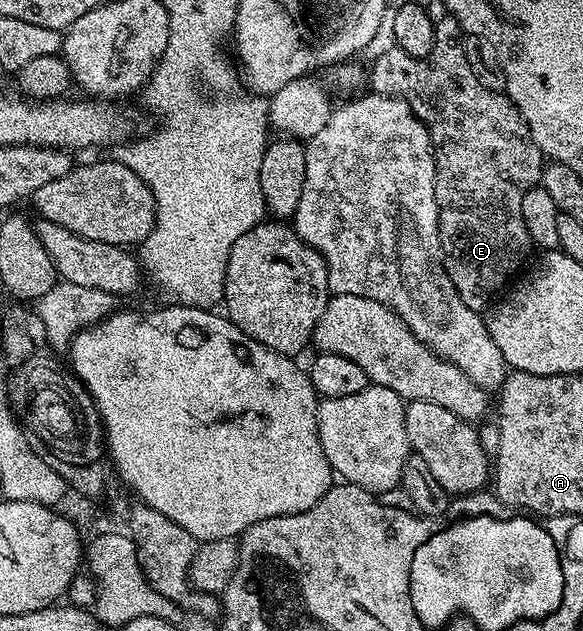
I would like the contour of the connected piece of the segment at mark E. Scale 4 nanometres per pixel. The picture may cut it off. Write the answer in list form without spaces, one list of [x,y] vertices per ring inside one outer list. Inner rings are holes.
[[[438,40],[423,59],[409,64],[411,65],[406,69],[401,69],[399,58],[393,57],[388,61],[385,57],[377,57],[373,61],[373,74],[370,77],[368,74],[367,81],[368,84],[369,81],[373,84],[370,85],[372,92],[392,91],[396,96],[402,97],[429,131],[437,159],[435,199],[445,270],[455,291],[459,291],[459,299],[463,299],[467,307],[481,311],[494,300],[498,290],[526,264],[525,256],[531,250],[531,242],[527,227],[523,227],[521,204],[525,192],[542,180],[543,155],[535,139],[531,139],[531,131],[515,103],[504,92],[487,87],[477,78],[475,71],[471,71],[471,63],[467,63],[467,55],[460,44],[452,45],[449,41]]]

